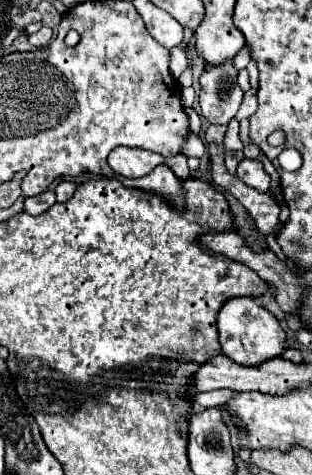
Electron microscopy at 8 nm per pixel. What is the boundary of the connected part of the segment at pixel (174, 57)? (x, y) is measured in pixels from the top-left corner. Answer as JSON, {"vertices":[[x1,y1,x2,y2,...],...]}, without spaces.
{"vertices":[[181,47,171,49,171,61,169,61,169,71,173,75,173,79,179,79,179,75,187,69,187,57,185,51]]}

